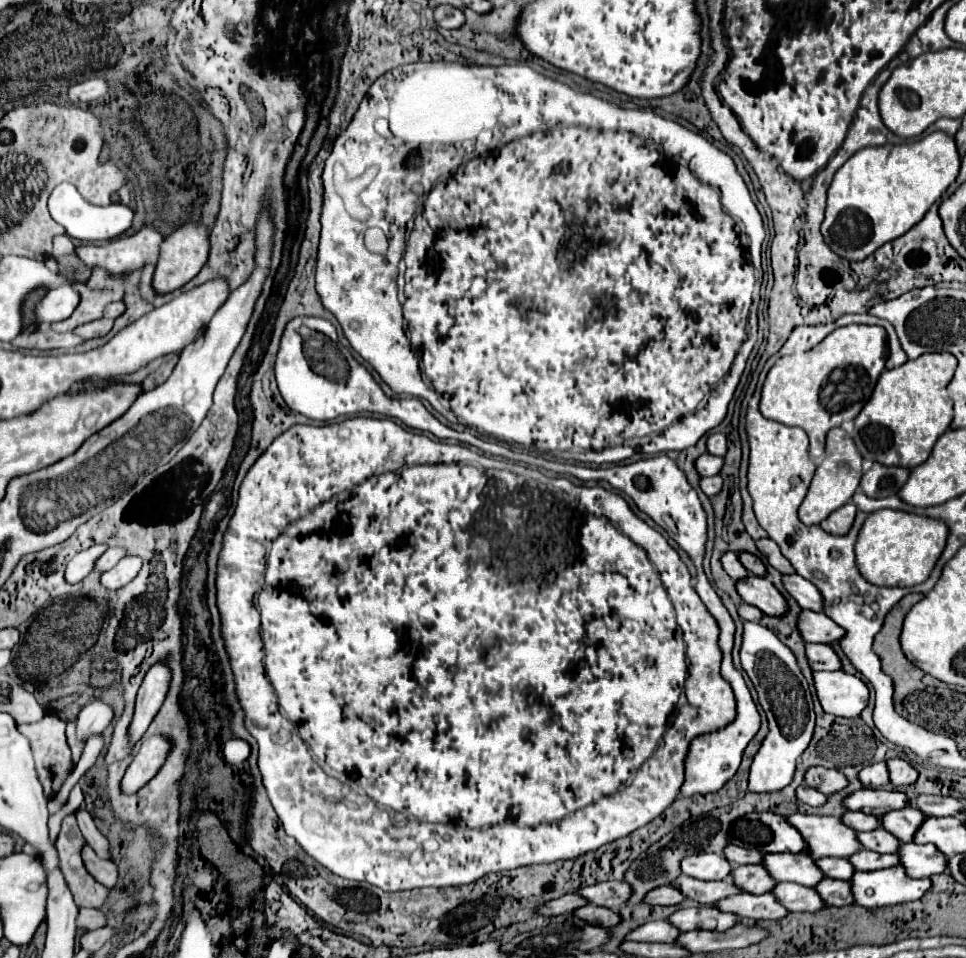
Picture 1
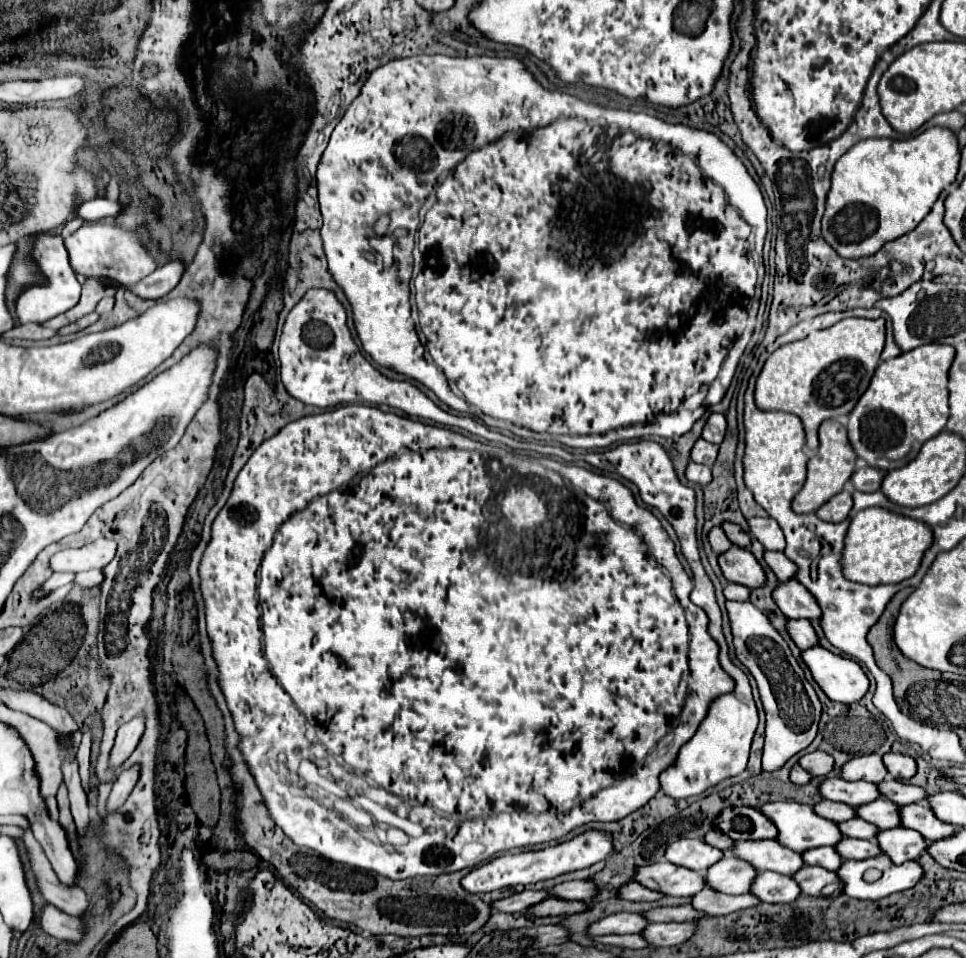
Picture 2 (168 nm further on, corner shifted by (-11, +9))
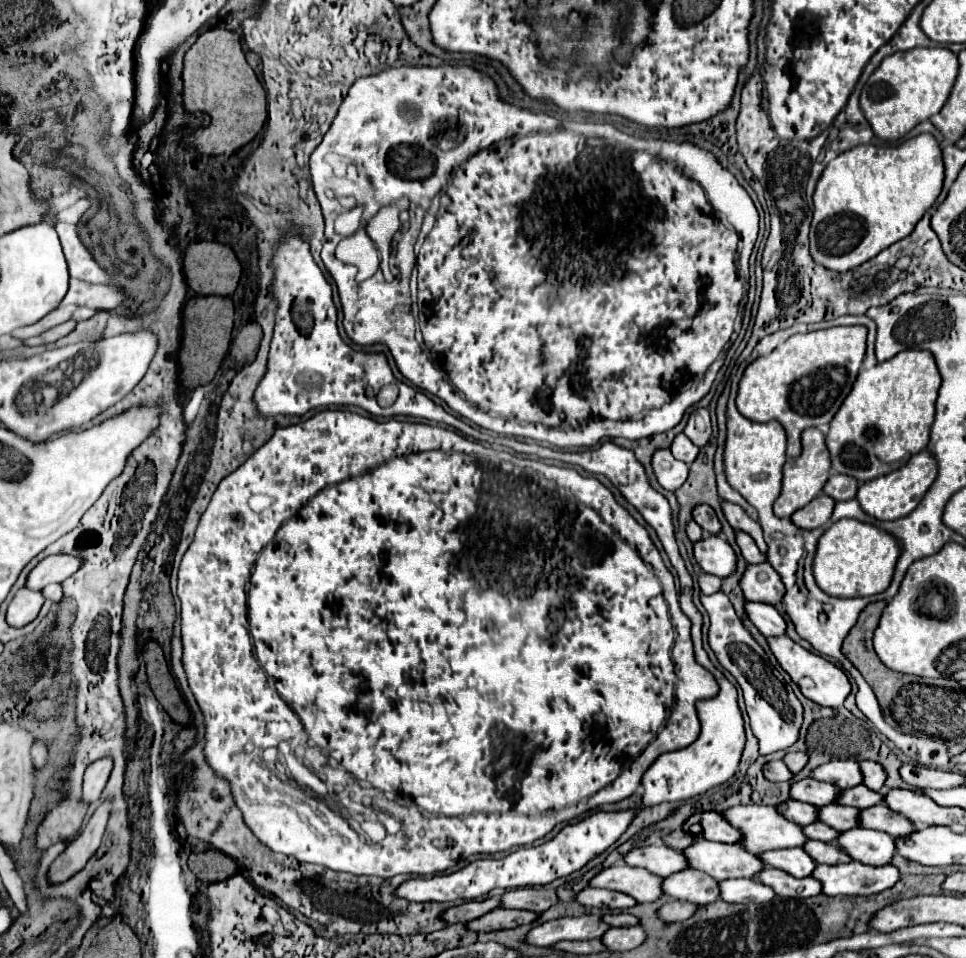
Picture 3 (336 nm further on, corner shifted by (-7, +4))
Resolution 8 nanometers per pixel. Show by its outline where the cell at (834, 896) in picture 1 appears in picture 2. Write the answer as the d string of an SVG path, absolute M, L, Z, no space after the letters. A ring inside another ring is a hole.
M802 867L798 871L798 875L794 873L794 879L798 881L798 885L802 887L802 893L804 895L822 895L822 889L830 883L838 885L838 889L834 891L834 895L840 895L842 893L842 881L838 879L838 875L834 871L828 871L824 867Z

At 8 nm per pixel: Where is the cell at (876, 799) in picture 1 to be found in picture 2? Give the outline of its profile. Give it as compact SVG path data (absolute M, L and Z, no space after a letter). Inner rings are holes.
M826 779L820 785L820 793L824 799L848 803L852 807L860 807L866 803L872 803L880 797L880 791L874 783L868 781L846 781L846 779Z

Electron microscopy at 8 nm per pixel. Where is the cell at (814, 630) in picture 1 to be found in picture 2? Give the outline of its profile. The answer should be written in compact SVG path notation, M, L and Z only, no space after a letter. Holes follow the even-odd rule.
M790 581L790 583L780 583L778 589L774 591L774 599L780 605L780 611L788 619L808 619L808 621L820 621L822 611L802 583Z

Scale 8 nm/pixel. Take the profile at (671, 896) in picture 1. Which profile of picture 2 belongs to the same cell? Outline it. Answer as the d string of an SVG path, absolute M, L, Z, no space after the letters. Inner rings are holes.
M638 881L624 885L620 893L622 893L620 895L622 899L630 899L630 901L656 901L656 899L664 897L664 895L658 895L658 891L650 891L648 887L640 887Z

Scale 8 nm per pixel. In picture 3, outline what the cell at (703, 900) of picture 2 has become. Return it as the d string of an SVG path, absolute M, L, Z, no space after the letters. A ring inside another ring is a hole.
M674 900L674 902L668 902L658 908L658 918L662 918L664 922L680 922L680 920L690 918L696 912L696 908L698 906L694 906L690 902Z

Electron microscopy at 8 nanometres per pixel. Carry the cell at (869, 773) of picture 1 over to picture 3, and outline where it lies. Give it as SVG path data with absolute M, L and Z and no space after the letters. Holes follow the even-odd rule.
M830 760L826 764L820 764L810 772L814 780L834 784L838 788L852 788L862 782L862 772L858 768L856 760Z

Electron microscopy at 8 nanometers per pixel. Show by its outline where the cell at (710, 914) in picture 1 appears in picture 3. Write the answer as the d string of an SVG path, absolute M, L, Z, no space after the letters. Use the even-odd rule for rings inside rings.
M604 914L602 920L610 926L636 926L638 920L632 914Z

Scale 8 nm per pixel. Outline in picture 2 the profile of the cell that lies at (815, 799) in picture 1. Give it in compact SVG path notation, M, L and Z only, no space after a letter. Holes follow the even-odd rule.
M794 765L792 773L790 773L790 779L792 779L792 783L796 783L796 785L806 785L806 783L810 783L812 775L810 775L808 771L804 771L800 765Z

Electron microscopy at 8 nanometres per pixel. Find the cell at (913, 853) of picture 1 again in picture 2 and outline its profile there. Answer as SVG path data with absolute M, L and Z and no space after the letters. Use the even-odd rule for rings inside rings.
M906 827L886 829L878 833L878 845L884 855L888 855L896 865L906 861L916 861L926 853L926 839L918 835L918 831L910 831Z

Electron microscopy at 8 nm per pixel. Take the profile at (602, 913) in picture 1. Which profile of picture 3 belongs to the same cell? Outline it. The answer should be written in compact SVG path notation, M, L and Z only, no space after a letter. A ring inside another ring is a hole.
M496 908L480 918L474 918L470 922L466 922L466 928L472 932L494 932L494 930L502 930L502 928L516 928L522 924L530 924L536 920L538 914L528 912L528 910L502 910Z

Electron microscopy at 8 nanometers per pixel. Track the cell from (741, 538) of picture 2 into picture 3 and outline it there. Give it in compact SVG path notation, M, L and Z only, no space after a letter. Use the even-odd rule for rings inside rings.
M696 504L694 510L692 510L692 518L706 532L710 532L710 534L718 534L720 532L720 522L718 522L718 518L716 518L716 514L714 514L714 510L710 506Z

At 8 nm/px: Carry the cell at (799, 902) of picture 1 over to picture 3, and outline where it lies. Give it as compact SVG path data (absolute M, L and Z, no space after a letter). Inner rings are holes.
M722 880L720 886L720 898L724 902L738 902L738 904L766 904L776 894L770 886L760 884L758 880Z

